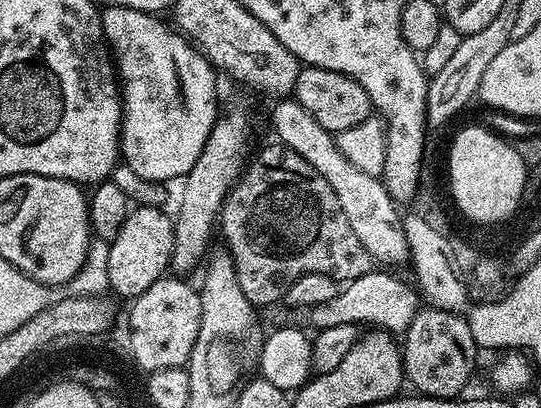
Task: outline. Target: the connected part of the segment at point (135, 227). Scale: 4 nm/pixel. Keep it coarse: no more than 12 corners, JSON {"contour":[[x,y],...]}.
{"contour":[[136,206],[110,240],[110,290],[133,301],[168,274],[175,225]]}

